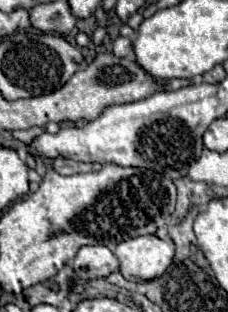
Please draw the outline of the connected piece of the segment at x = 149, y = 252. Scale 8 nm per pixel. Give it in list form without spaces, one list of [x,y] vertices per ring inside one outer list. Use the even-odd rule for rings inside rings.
[[[154,234],[120,242],[114,250],[126,280],[152,280],[162,276],[174,258],[174,242]]]

